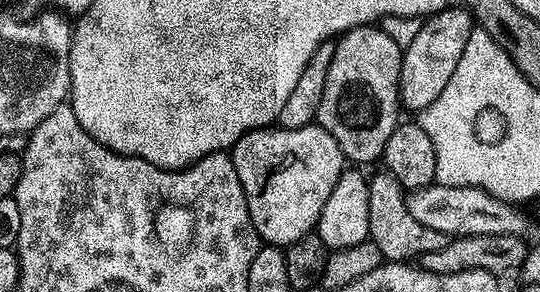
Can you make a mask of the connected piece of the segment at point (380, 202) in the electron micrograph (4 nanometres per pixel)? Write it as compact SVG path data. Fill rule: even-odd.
M386 171L371 174L368 190L370 191L370 231L368 240L382 251L385 262L408 263L420 259L428 252L441 251L450 240L442 231L434 231L434 227L422 227L407 211L405 202L406 190Z

